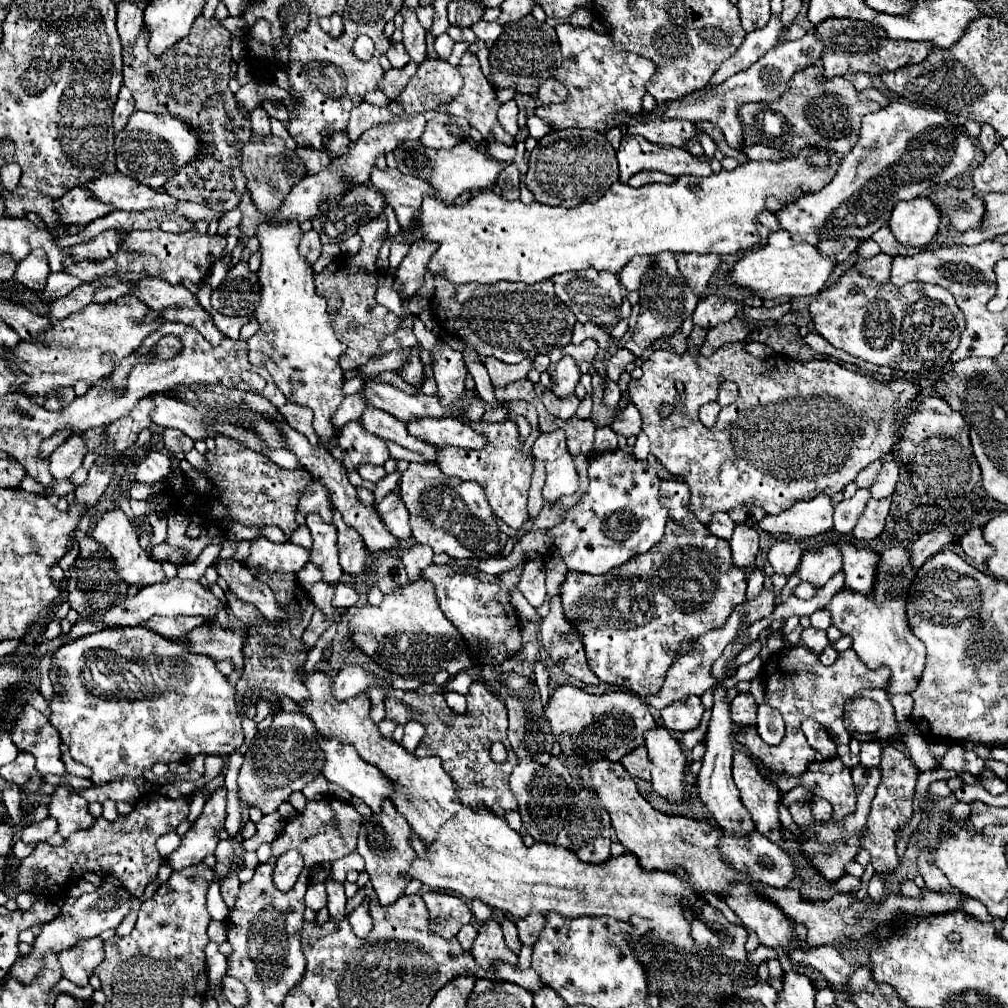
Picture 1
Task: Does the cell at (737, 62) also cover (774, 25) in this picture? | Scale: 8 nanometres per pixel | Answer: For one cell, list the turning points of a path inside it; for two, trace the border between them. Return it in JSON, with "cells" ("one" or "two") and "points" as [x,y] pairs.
{"cells":"one","points":[[748,46]]}

